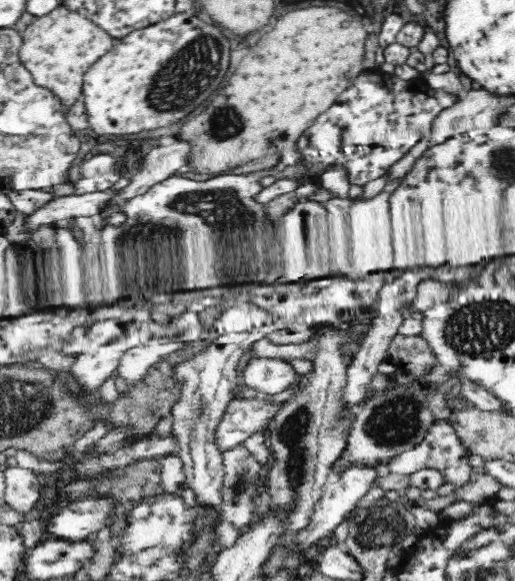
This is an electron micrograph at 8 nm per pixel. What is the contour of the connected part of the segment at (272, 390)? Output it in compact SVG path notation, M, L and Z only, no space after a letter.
M253 356L246 362L240 382L262 396L268 396L282 392L299 379L300 376L286 360Z

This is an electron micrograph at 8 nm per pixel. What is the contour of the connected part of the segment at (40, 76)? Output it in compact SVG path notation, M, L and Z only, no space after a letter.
M60 4L54 10L33 22L22 33L23 43L19 50L22 64L32 72L38 86L52 90L66 106L72 106L80 98L82 74L99 58L116 46L118 39L86 16Z

